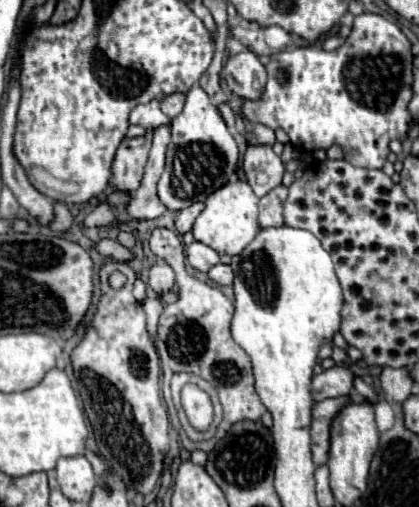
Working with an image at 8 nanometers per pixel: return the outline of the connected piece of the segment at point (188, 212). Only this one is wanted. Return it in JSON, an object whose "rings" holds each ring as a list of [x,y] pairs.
{"rings":[[[196,202],[196,204],[192,204],[192,206],[178,212],[178,216],[176,216],[178,234],[186,234],[186,232],[192,230],[192,224],[198,218],[198,214],[202,212],[202,208],[204,208],[204,202]]]}

